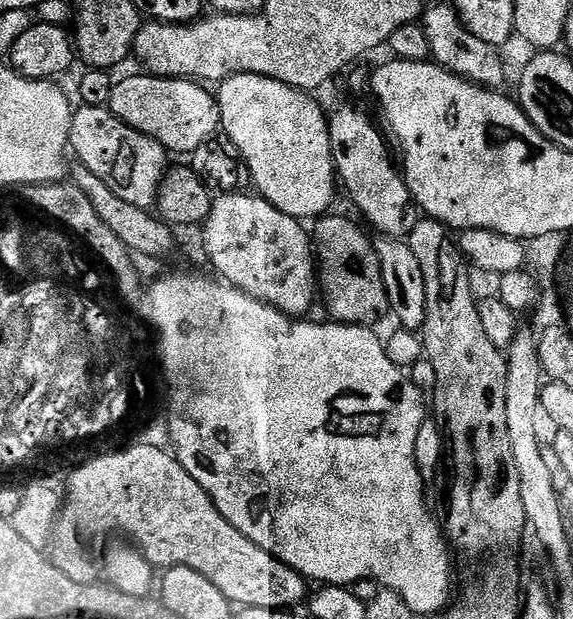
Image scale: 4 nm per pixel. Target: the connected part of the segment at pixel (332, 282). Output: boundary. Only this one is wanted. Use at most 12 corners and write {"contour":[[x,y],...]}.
{"contour":[[333,214],[312,226],[321,301],[335,323],[390,314],[371,235]]}

